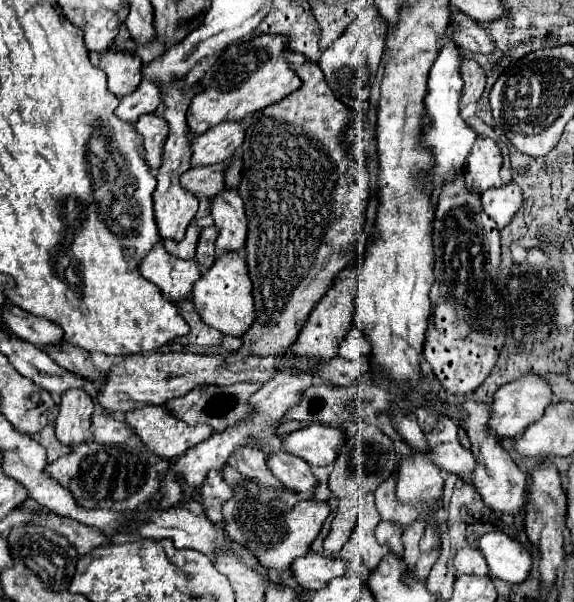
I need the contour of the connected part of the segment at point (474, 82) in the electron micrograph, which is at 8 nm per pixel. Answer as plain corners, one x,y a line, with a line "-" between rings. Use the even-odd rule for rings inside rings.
463,60
461,64
461,76
463,76
463,90
461,90
461,108
465,108
469,102
477,102
485,90
485,72
475,60

